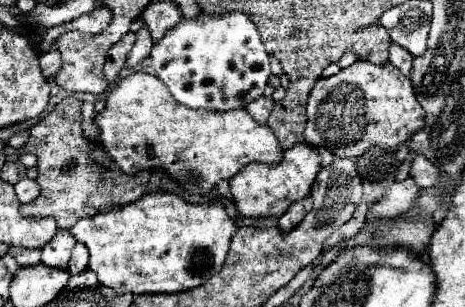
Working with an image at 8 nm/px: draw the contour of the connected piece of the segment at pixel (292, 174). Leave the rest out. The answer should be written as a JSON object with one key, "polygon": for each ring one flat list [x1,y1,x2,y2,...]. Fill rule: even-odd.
{"polygon":[[298,143,292,149,286,149,280,163,250,163,244,167,244,171,238,171,230,179,230,191,234,197,234,203,244,217,270,217,270,215,282,215,294,201,306,197,310,193,310,187,316,179,316,173,320,171,320,153,308,143]]}

